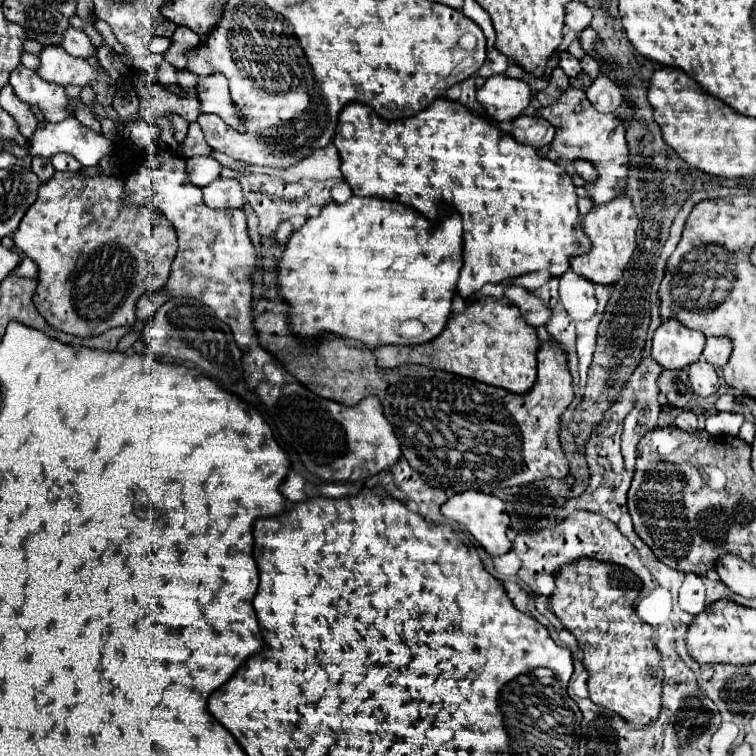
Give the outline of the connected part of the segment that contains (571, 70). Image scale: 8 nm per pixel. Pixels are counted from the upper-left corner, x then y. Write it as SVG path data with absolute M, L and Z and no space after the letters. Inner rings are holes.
M567 50L565 52L559 52L559 66L565 70L567 76L577 76L581 72L579 60L575 56L571 56Z

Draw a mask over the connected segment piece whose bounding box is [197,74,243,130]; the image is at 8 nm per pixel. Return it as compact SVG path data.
M213 74L209 78L199 80L197 96L201 102L201 112L213 112L213 114L221 116L229 126L243 130L237 110L229 98L229 86L227 86L227 80L223 78L223 74Z

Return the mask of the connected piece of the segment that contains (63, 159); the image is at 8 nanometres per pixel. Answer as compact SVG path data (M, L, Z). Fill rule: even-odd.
M55 154L55 156L51 156L51 162L59 170L81 170L81 164L75 162L75 158L71 154Z

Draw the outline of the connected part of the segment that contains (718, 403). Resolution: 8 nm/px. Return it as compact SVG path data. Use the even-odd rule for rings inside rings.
M723 394L715 400L715 408L719 412L737 412L737 410L741 410L741 406L743 406L743 402L739 402L737 396L733 396L733 394Z

